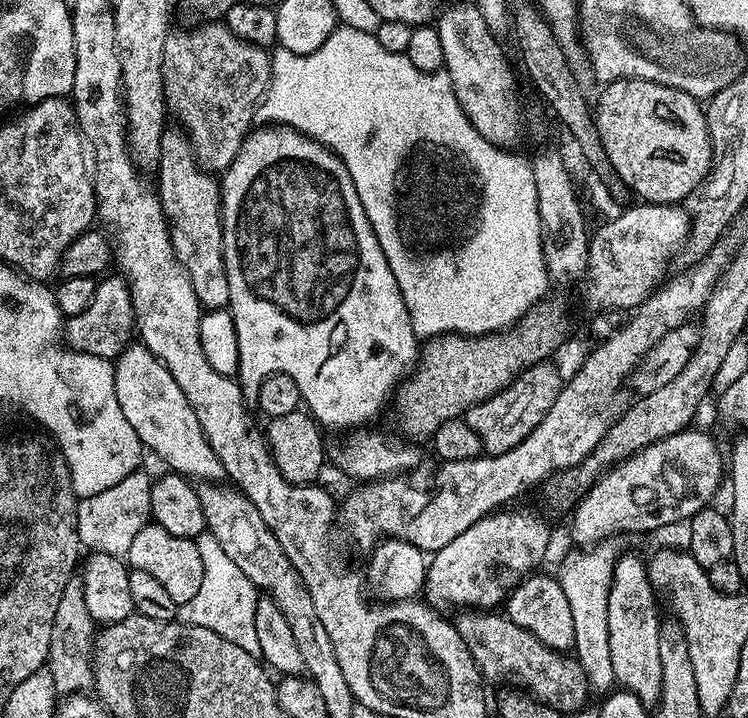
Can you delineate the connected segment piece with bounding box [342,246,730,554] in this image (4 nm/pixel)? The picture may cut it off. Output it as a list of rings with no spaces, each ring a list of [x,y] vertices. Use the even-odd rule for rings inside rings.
[[[717,246],[697,264],[685,267],[681,276],[674,280],[669,279],[648,297],[646,303],[635,309],[613,336],[601,339],[596,344],[597,348],[585,358],[584,365],[569,380],[567,377],[558,398],[554,398],[554,406],[550,406],[543,422],[522,443],[514,446],[514,450],[508,450],[501,456],[481,454],[473,460],[443,461],[439,465],[441,468],[432,476],[432,488],[415,488],[408,481],[409,477],[404,474],[397,474],[383,480],[370,480],[356,486],[356,489],[345,498],[344,504],[342,500],[342,524],[344,520],[353,542],[360,548],[371,550],[385,538],[405,540],[418,546],[425,554],[431,554],[442,550],[442,546],[447,546],[449,542],[454,542],[454,538],[458,538],[458,534],[463,534],[465,530],[470,530],[474,522],[511,505],[508,503],[515,496],[522,495],[527,488],[540,483],[543,485],[549,478],[555,477],[568,468],[577,468],[594,451],[598,442],[606,438],[610,428],[628,408],[630,397],[628,398],[628,392],[624,389],[624,383],[627,380],[629,383],[630,377],[635,373],[640,361],[644,359],[644,355],[666,334],[670,334],[678,326],[689,323],[693,319],[692,315],[695,312],[697,315],[703,309],[730,260],[729,253],[724,253],[722,249],[723,247]]]

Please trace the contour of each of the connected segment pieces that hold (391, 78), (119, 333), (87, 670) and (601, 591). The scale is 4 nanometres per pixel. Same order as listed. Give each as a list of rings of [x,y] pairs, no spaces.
[[[338,26],[310,54],[294,54],[290,50],[277,47],[271,53],[272,80],[264,91],[264,98],[256,107],[255,123],[260,126],[287,126],[295,128],[302,135],[325,144],[332,149],[335,156],[350,170],[350,178],[358,190],[358,198],[370,218],[370,226],[378,238],[378,246],[382,246],[382,254],[386,254],[386,262],[390,270],[394,270],[394,278],[398,281],[398,290],[406,302],[406,310],[410,314],[410,322],[414,326],[417,337],[431,338],[455,334],[469,338],[479,338],[494,332],[502,332],[505,328],[517,324],[523,316],[528,315],[537,304],[545,299],[550,285],[548,267],[544,261],[544,238],[540,234],[540,214],[538,212],[538,190],[534,186],[534,174],[531,163],[527,159],[515,156],[507,147],[491,144],[475,129],[470,118],[463,112],[455,97],[454,86],[447,71],[423,72],[410,62],[403,52],[391,52],[378,42],[375,34],[366,30],[354,30]]]
[[[105,275],[97,283],[94,302],[90,302],[90,306],[86,306],[82,314],[74,314],[63,321],[62,340],[71,351],[94,354],[94,358],[115,361],[127,350],[128,345],[133,343],[136,332],[136,314],[132,305],[132,292],[123,275],[112,275]]]
[[[72,575],[66,582],[66,590],[62,590],[62,599],[58,601],[58,611],[54,614],[54,630],[50,630],[50,650],[46,661],[46,670],[54,678],[54,686],[60,694],[80,694],[91,689],[94,684],[94,641],[98,631],[95,620],[90,618],[90,610],[86,610],[86,598],[82,590],[79,575]]]
[[[615,539],[601,541],[593,545],[589,554],[570,553],[562,562],[557,580],[562,592],[570,604],[570,612],[574,619],[575,646],[574,654],[583,666],[589,687],[603,693],[604,682],[613,683],[615,674],[611,665],[609,640],[609,594],[613,584],[613,572],[622,548]]]

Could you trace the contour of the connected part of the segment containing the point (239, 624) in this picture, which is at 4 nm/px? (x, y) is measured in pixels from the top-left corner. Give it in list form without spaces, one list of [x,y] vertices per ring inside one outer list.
[[[205,530],[202,535],[195,537],[198,546],[198,554],[202,557],[202,590],[194,594],[190,602],[179,605],[178,616],[183,623],[200,626],[206,630],[212,630],[226,642],[234,642],[234,646],[242,646],[251,656],[259,657],[257,631],[254,630],[255,606],[258,599],[258,589],[252,585],[250,578],[238,570],[222,550],[218,538]]]

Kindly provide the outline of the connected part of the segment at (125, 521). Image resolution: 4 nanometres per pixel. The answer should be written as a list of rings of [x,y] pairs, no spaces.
[[[137,470],[99,494],[81,497],[78,504],[78,534],[83,545],[112,557],[125,559],[135,535],[151,521],[152,485],[152,478],[144,470]]]

